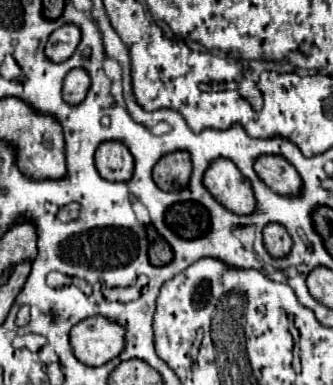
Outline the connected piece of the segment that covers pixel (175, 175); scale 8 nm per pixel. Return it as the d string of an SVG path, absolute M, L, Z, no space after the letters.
M174 151L164 155L154 167L154 181L162 191L182 191L188 187L192 173L190 153Z

